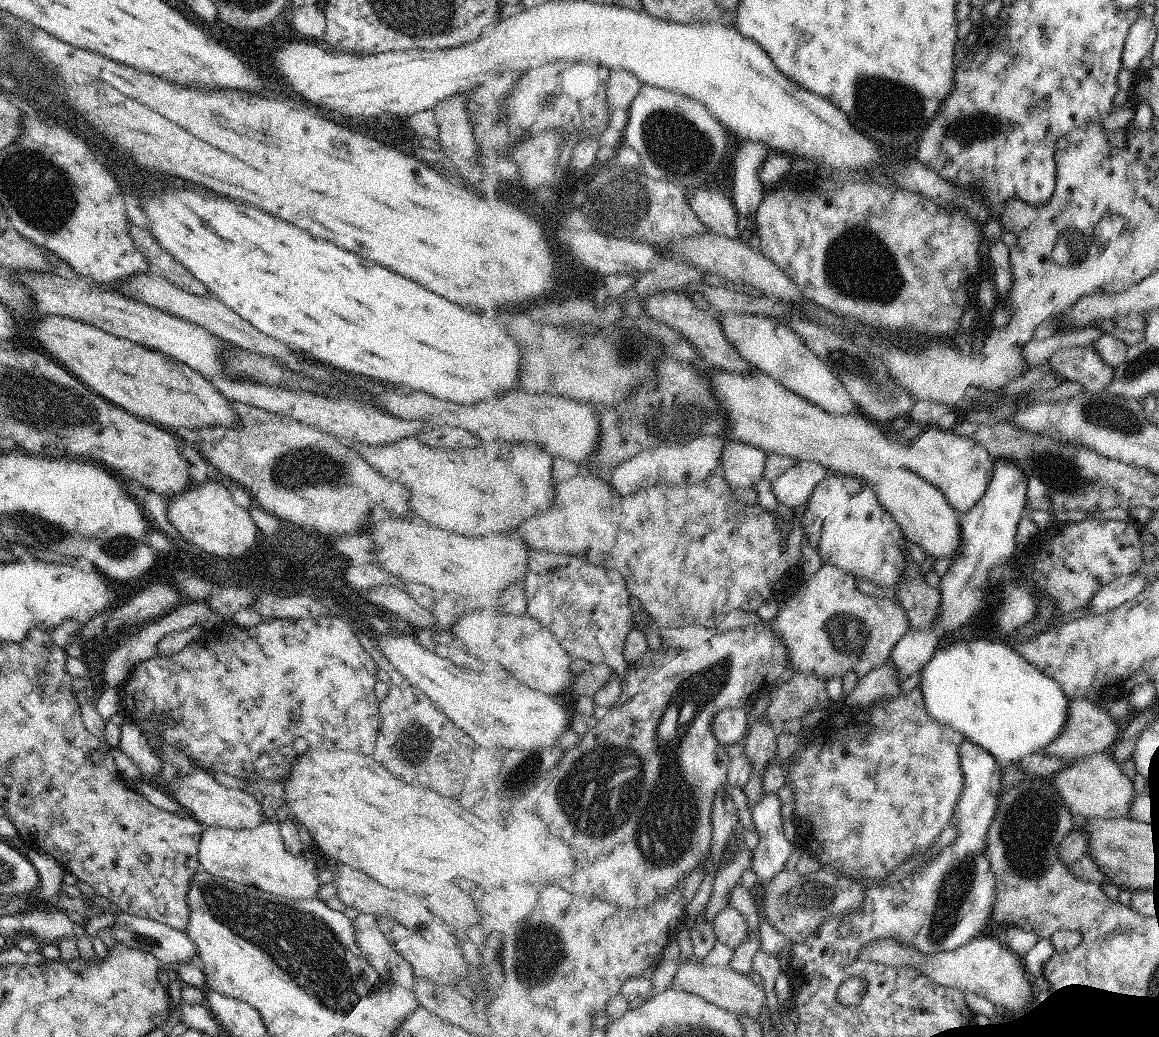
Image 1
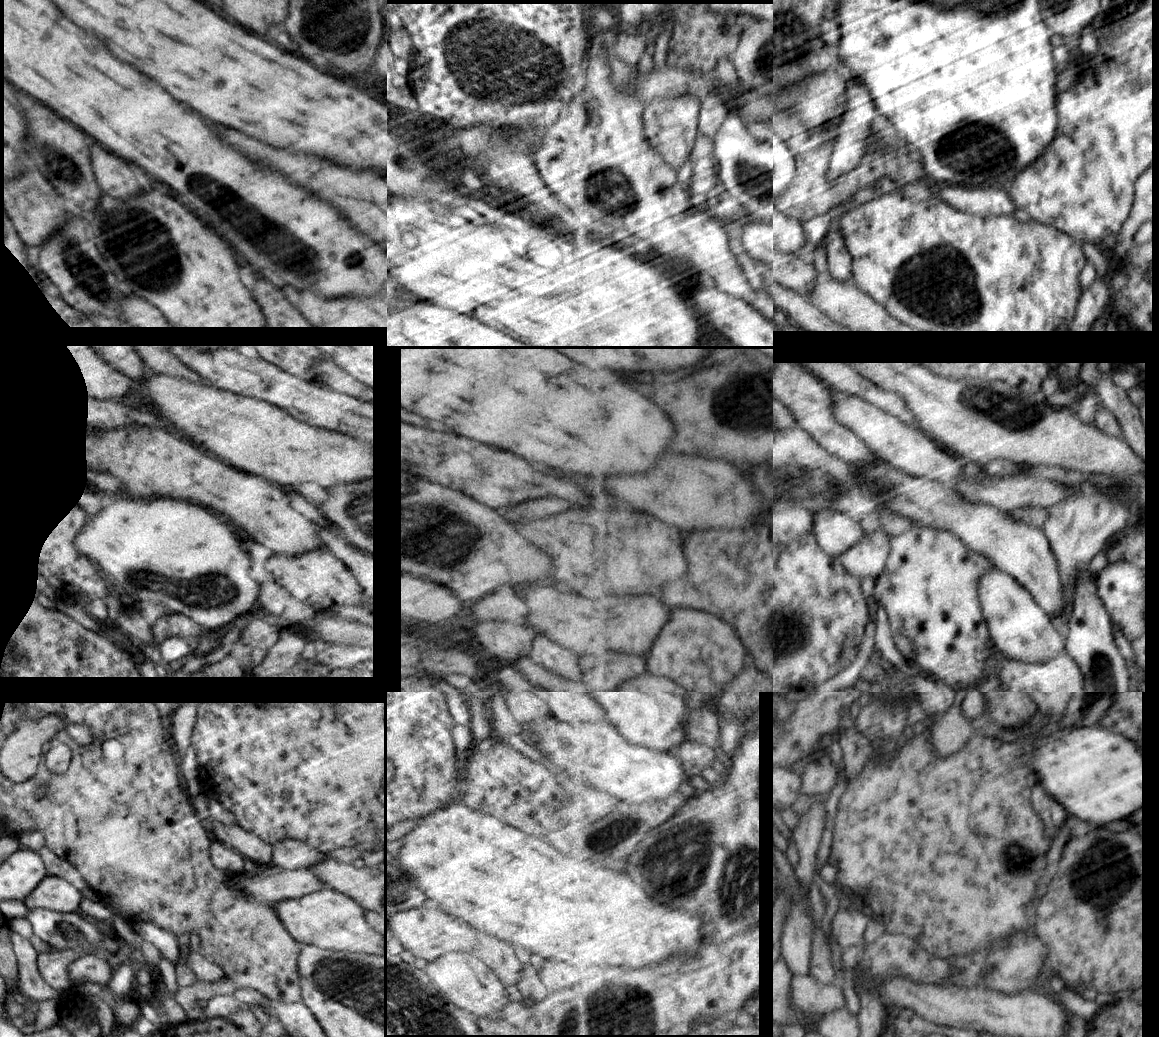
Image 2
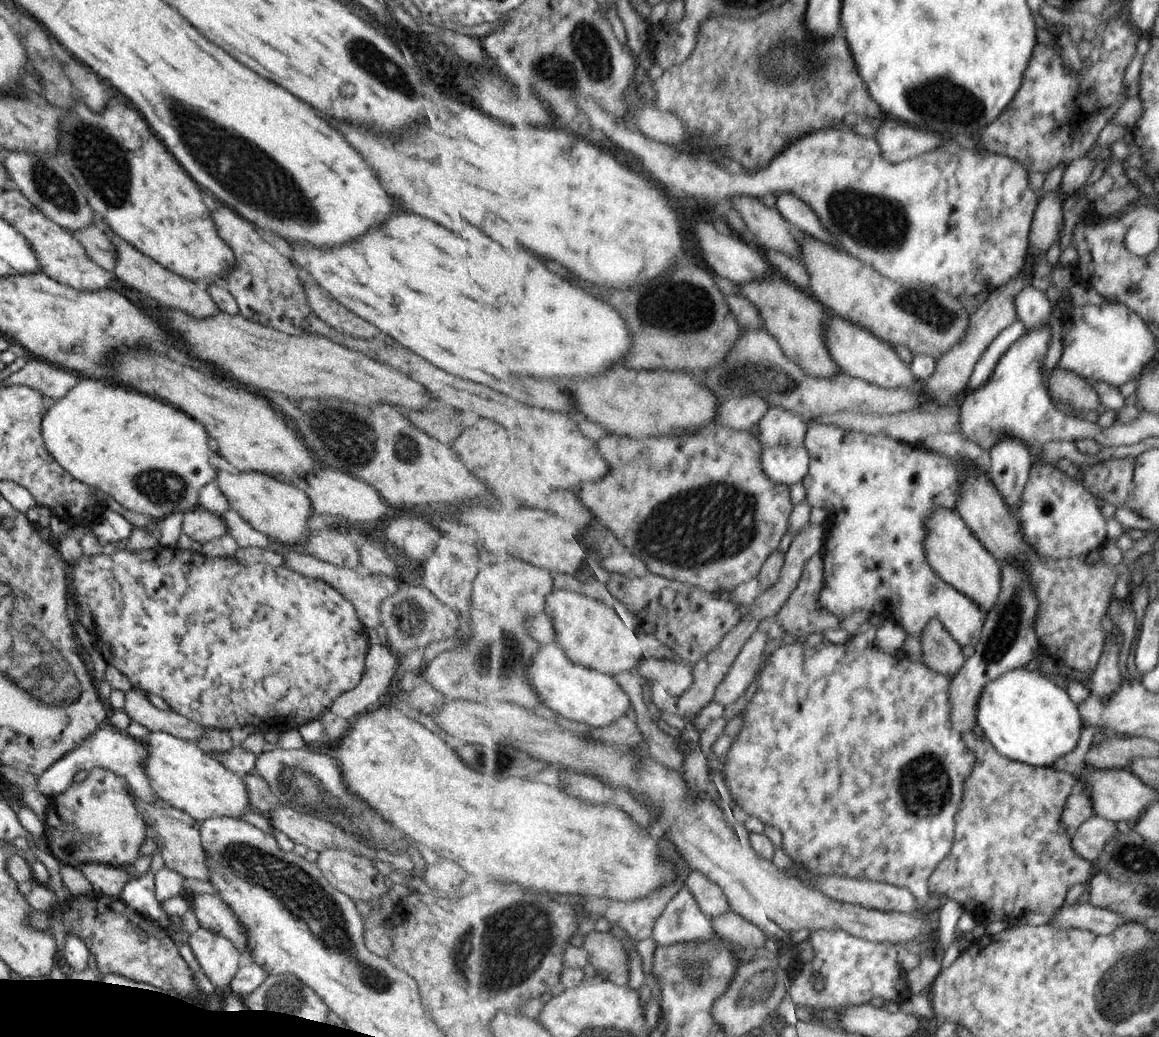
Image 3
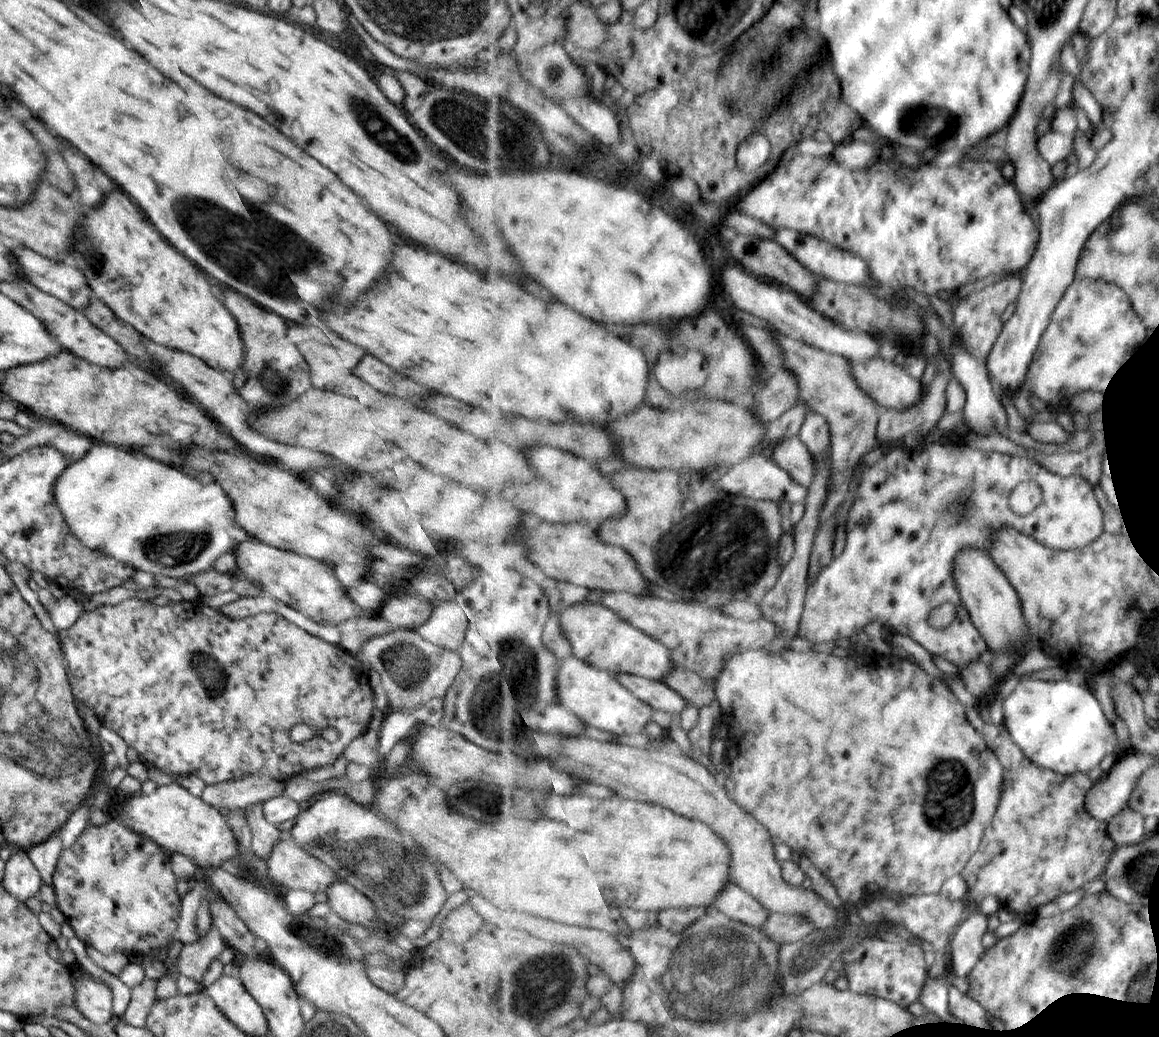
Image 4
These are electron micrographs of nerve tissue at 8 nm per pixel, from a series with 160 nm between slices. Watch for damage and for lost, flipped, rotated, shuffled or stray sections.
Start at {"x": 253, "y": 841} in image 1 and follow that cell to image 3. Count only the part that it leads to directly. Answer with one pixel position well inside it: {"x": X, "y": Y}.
{"x": 182, "y": 775}

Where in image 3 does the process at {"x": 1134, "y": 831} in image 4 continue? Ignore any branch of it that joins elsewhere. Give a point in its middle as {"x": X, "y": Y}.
{"x": 1091, "y": 840}

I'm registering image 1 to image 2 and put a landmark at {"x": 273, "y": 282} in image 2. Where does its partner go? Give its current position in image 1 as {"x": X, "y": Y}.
{"x": 178, "y": 242}

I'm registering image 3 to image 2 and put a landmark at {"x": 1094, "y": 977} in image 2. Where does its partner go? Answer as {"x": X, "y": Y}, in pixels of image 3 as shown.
{"x": 986, "y": 910}

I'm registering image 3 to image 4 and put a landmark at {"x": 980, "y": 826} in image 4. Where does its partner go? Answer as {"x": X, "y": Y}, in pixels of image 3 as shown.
{"x": 963, "y": 821}

